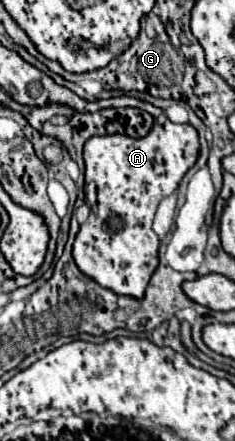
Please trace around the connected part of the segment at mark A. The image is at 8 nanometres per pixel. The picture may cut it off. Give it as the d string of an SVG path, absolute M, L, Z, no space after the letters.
M151 104L149 114L155 122L143 138L113 134L95 136L85 142L85 181L97 184L99 210L81 224L73 244L75 264L85 276L115 294L133 298L143 298L159 264L159 238L151 228L157 206L163 198L177 190L183 174L199 156L199 138L191 124L173 124L161 108Z

